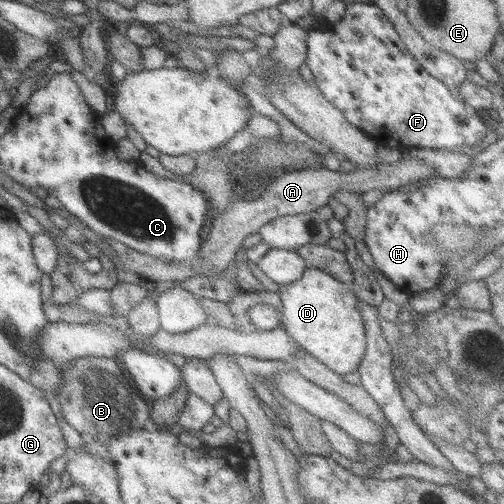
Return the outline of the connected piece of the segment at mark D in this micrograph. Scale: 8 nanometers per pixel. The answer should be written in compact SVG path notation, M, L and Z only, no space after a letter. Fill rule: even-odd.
M307 268L297 281L281 285L276 293L281 298L279 326L295 344L298 344L302 350L310 354L317 362L324 364L331 372L338 374L339 377L356 370L364 353L365 327L363 327L363 318L357 311L358 300L349 285L337 282L333 276L321 270Z

